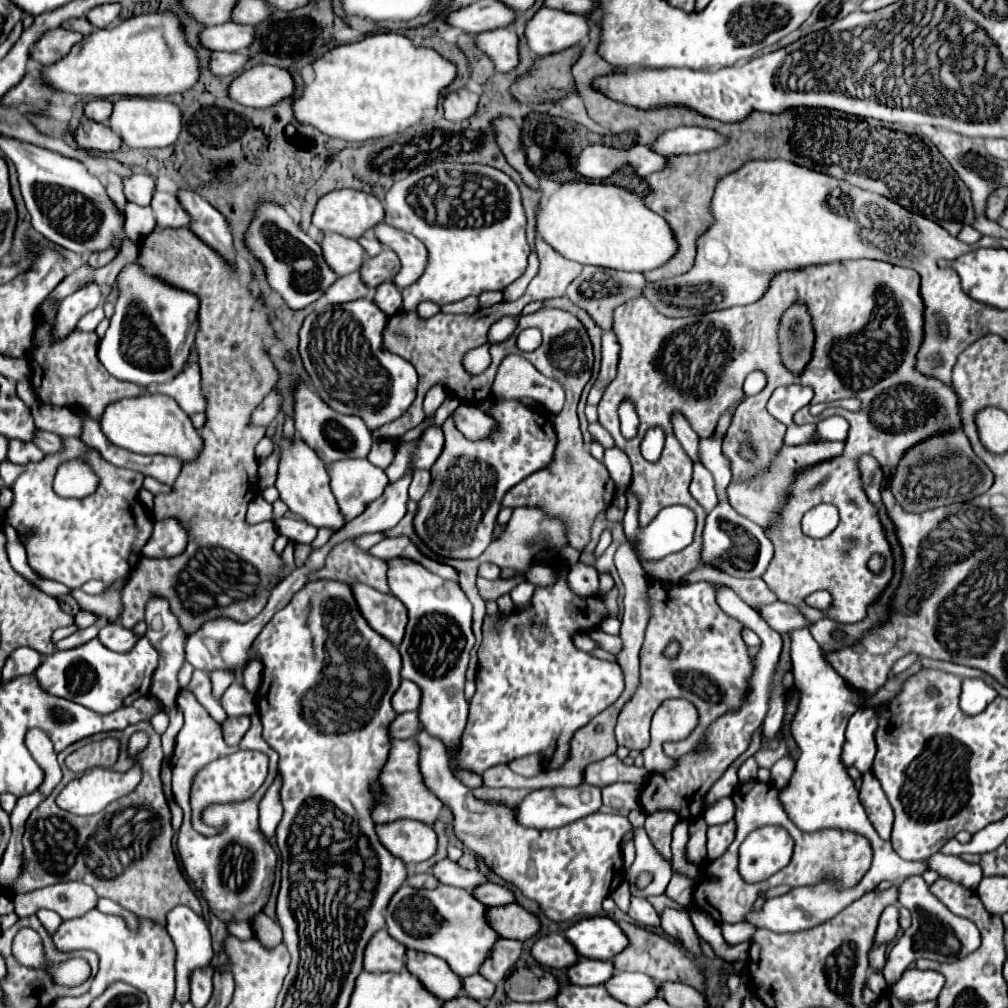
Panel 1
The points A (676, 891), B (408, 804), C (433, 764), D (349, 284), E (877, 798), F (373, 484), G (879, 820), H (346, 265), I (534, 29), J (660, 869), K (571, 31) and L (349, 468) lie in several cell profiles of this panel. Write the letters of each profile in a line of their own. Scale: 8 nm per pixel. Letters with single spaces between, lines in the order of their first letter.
A
B
C
D
E G
F L
H
I K
J

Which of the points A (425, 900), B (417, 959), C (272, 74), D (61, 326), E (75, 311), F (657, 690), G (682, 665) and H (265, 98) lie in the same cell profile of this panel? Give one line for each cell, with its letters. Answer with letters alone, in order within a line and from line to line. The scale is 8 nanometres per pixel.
A
B
C H
D E
F G

